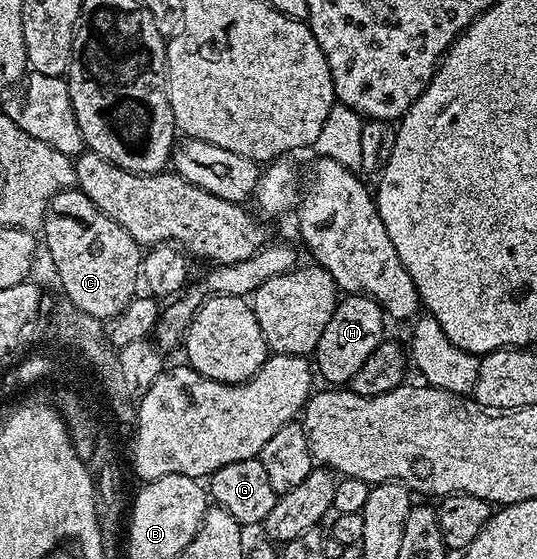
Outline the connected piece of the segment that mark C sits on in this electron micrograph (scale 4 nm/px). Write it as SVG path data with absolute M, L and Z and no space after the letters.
M77 187L66 189L49 201L46 207L46 219L42 222L40 233L44 238L45 252L47 249L51 259L54 260L54 269L58 272L59 283L62 284L61 292L80 311L101 319L116 317L128 307L139 292L143 246L138 245L136 239L132 239L132 235L128 235L128 231L120 227L120 223L104 215L104 211L100 211L96 203L92 203L92 199L88 199L88 195L84 195L81 189Z

